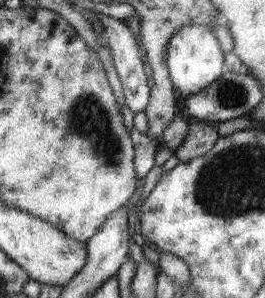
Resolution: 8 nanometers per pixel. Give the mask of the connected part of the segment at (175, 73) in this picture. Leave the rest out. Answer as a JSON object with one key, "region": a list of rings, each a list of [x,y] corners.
{"region":[[[193,24],[185,26],[182,30],[172,36],[171,44],[168,46],[168,69],[172,82],[181,94],[197,94],[212,85],[224,72],[225,53],[219,46],[217,38],[206,25]]]}

